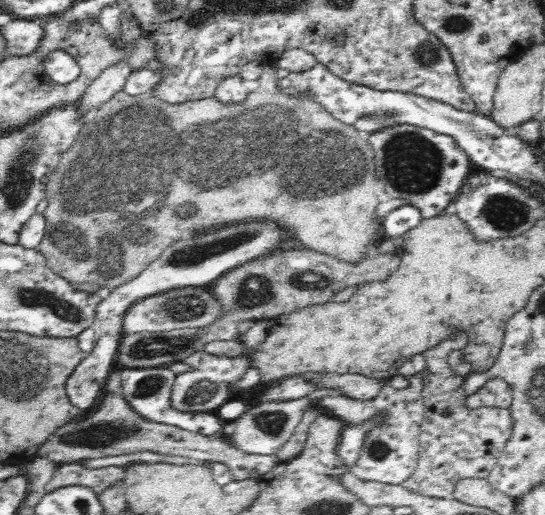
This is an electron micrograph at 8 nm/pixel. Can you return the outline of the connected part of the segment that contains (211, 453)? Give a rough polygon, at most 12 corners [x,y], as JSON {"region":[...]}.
{"region":[[120,388],[58,426],[36,457],[63,464],[138,452],[223,462],[235,481],[283,463],[147,420]]}

